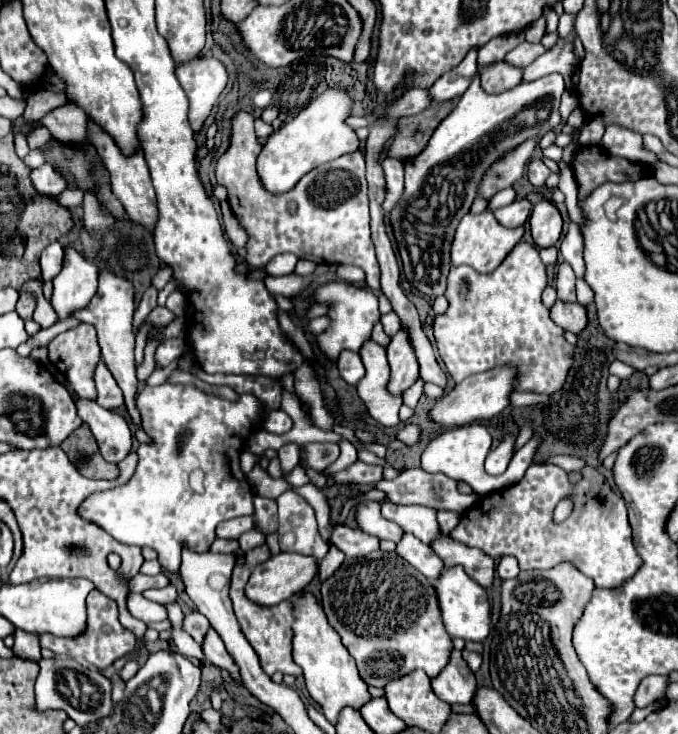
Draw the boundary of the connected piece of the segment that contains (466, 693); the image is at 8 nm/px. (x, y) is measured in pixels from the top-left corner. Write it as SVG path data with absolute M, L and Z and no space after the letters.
M459 649L451 651L451 663L443 667L439 677L431 679L433 691L441 701L447 703L471 703L477 681Z

